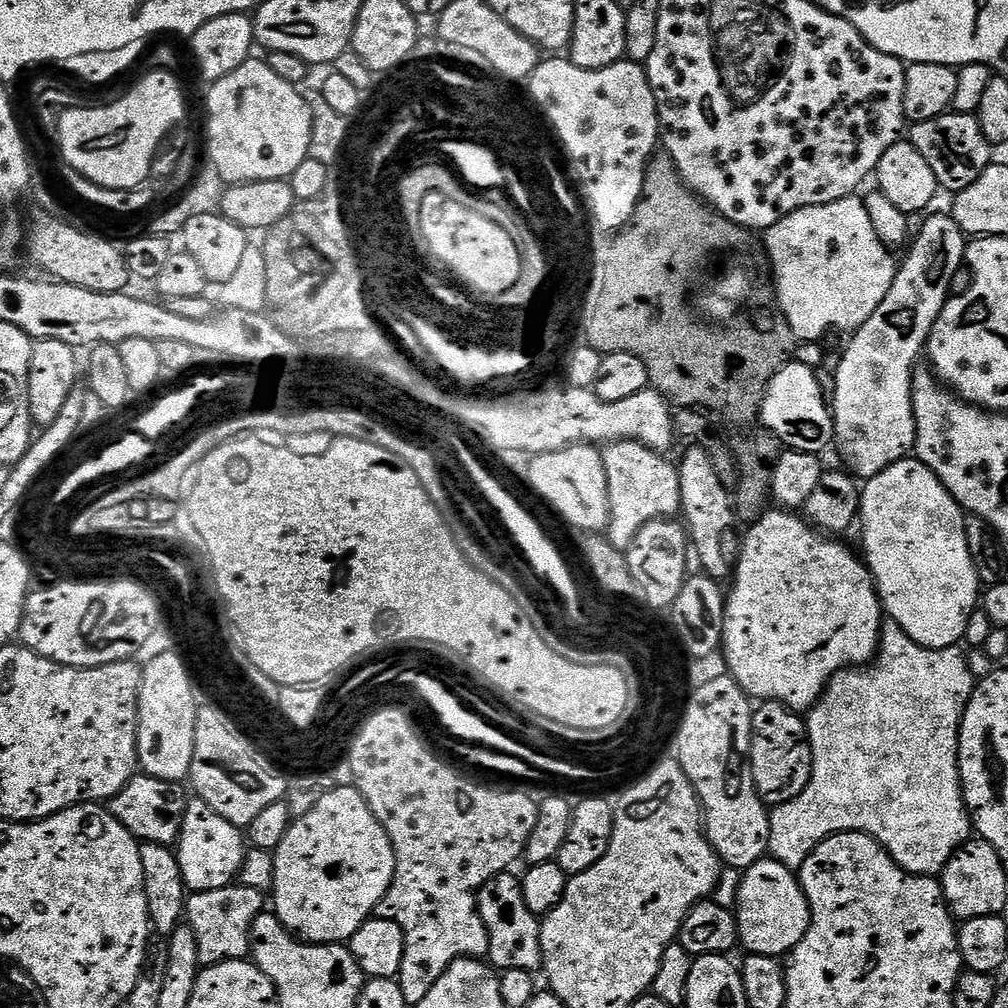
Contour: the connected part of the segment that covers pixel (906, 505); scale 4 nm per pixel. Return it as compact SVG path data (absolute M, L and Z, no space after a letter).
M905 458L894 462L882 474L878 474L873 480L867 481L863 485L860 493L860 515L858 517L858 528L864 531L864 552L863 559L868 565L868 571L872 574L872 580L876 584L876 592L880 596L880 606L883 615L891 623L897 624L906 635L918 646L923 648L955 648L963 641L966 634L967 623L970 622L972 612L977 611L978 601L982 596L982 585L980 583L980 573L976 571L974 562L970 558L970 546L966 546L966 526L964 521L966 513L956 499L942 486L942 482L928 469L921 460L915 458Z

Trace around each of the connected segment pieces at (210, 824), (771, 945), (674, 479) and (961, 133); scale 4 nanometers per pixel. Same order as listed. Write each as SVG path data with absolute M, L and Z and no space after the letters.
M192 798L186 806L180 839L176 841L174 851L184 887L189 893L222 890L233 883L234 877L239 873L246 851L246 836L241 829L226 822L226 818L218 814L218 810L210 810L206 801Z
M765 858L743 869L741 876L744 877L739 877L734 905L739 947L751 955L787 957L802 942L812 921L797 873L782 862Z
M613 440L603 445L602 455L610 498L606 539L617 550L627 553L639 528L651 520L675 517L681 511L677 465L636 440Z
M949 110L941 116L930 118L926 122L912 124L910 132L910 142L922 158L926 158L926 163L930 165L930 170L934 170L934 178L941 189L944 188L949 194L955 194L966 190L970 182L978 179L978 174L986 170L989 164L993 163L994 146L982 134L982 126L977 122L975 115L966 112Z

